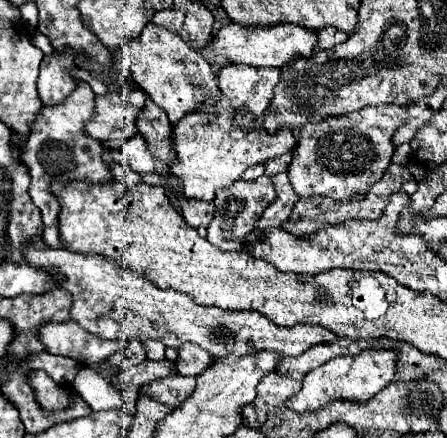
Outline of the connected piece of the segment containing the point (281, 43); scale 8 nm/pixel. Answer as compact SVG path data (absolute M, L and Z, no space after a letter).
M229 22L217 30L215 40L211 42L211 52L229 62L241 62L241 64L249 64L257 68L261 66L281 68L293 58L293 54L313 56L315 42L317 42L315 30L307 30L297 24L277 24L269 28L245 28L245 26Z

